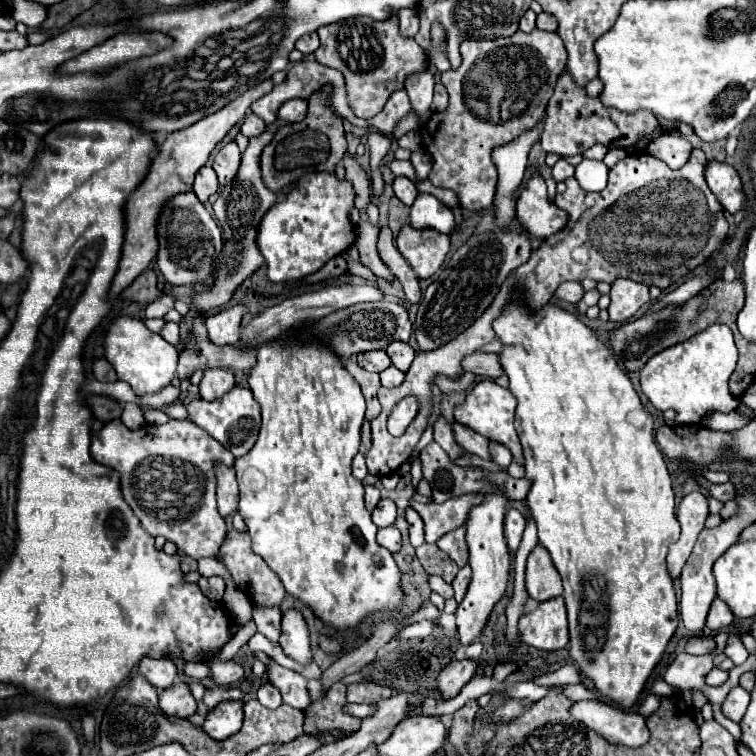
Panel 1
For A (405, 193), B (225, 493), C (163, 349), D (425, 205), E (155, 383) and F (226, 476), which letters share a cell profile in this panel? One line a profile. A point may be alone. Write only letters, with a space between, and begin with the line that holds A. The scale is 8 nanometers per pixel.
A
B F
C E
D

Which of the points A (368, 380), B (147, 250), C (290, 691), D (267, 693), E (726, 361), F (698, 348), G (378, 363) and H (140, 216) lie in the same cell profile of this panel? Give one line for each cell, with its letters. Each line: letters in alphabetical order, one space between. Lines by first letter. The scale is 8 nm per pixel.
A
B H
C
D
E F
G

